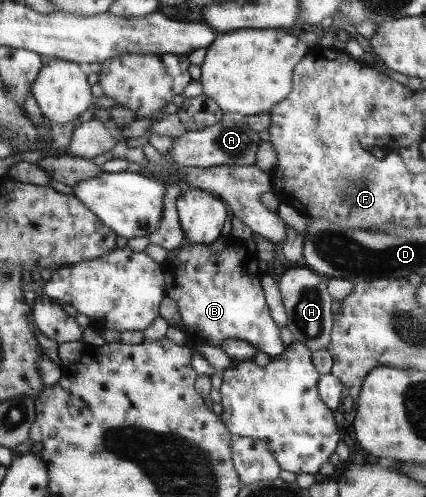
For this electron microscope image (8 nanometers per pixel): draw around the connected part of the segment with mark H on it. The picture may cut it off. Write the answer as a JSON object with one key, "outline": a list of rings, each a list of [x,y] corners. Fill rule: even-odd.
{"outline":[[[302,264],[286,270],[281,275],[278,286],[288,317],[286,327],[293,334],[294,341],[308,345],[312,351],[329,349],[335,317],[334,299],[327,290],[326,278]]]}

